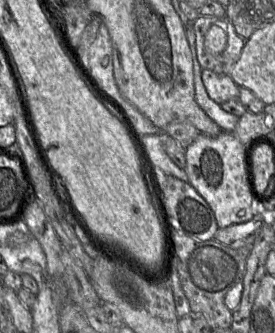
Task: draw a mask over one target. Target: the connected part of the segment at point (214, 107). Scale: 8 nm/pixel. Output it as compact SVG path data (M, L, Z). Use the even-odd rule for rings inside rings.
M187 22L185 29L192 55L195 101L222 131L233 132L238 125L239 117L225 111L220 104L208 96L201 77L203 69L198 62L197 53L195 51L195 34L192 22Z

